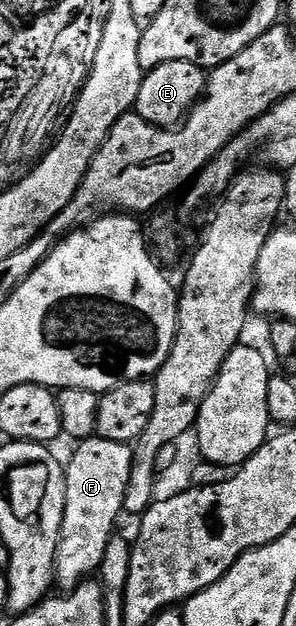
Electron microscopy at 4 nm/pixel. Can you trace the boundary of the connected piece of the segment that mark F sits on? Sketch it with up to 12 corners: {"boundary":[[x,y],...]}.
{"boundary":[[84,439],[65,466],[53,573],[100,571],[125,508],[129,446]]}

